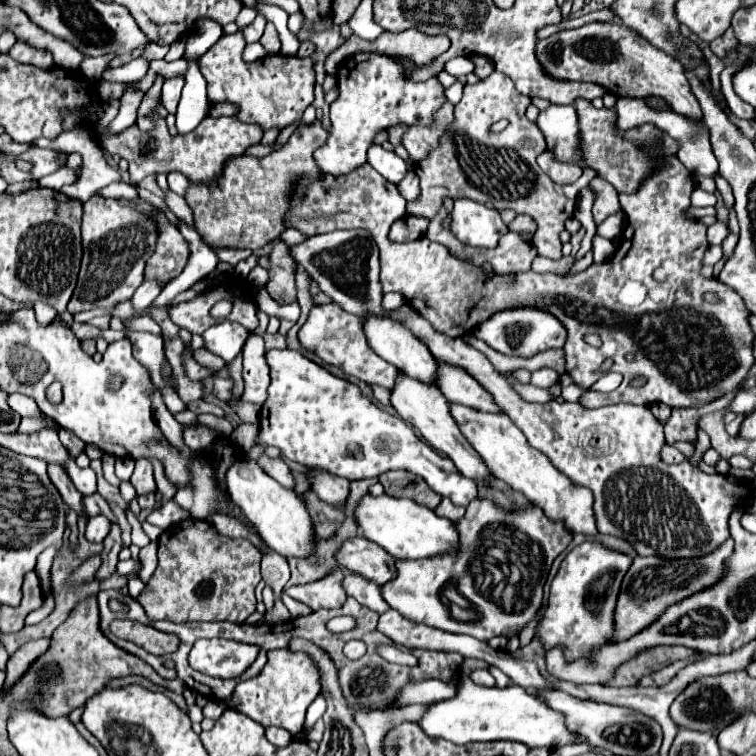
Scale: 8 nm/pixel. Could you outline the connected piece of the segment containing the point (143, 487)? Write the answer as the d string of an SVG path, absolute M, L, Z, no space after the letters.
M146 457L136 459L136 469L134 469L134 473L132 473L130 483L134 485L134 489L136 489L138 495L156 491L154 471L152 471L152 463L150 463L150 459L146 459Z

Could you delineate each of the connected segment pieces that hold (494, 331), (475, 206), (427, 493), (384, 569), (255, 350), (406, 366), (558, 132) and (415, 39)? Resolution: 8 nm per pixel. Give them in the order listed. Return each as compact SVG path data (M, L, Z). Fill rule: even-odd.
M530 307L522 311L502 311L498 315L492 315L486 323L482 323L474 335L488 343L492 349L504 353L504 355L516 355L516 357L532 357L536 353L548 351L548 349L560 349L566 343L566 329L558 319L552 315L546 315L546 311L528 311Z
M458 197L454 199L450 231L466 245L494 247L494 243L504 233L508 233L508 227L506 223L502 223L496 209L488 209L478 201Z
M386 471L378 479L384 485L386 495L390 497L410 497L416 503L422 503L430 509L436 509L442 501L442 497L434 493L424 479L410 471Z
M364 537L346 539L342 547L336 551L336 561L342 569L358 573L374 581L376 585L382 585L394 579L392 555L386 555L382 547L378 547L376 543L370 543Z
M250 337L244 345L244 401L262 405L266 401L266 389L270 383L270 367L266 363L264 347L258 343L250 343Z
M366 315L364 317L364 335L366 341L370 345L370 349L380 355L384 361L392 363L394 367L398 367L400 371L406 371L406 375L414 377L414 379L422 379L424 383L434 383L434 357L428 351L428 347L424 347L424 343L410 333L408 327L404 327L402 323L396 323L388 317L378 317L378 315Z
M550 105L538 115L538 127L556 161L576 163L582 169L588 167L580 151L578 113L572 105Z
M408 29L398 35L384 31L374 41L364 41L358 35L352 35L348 43L344 43L338 51L340 51L340 63L354 53L380 53L380 55L398 53L408 55L418 65L424 65L434 57L438 57L440 53L444 53L450 47L448 41L450 39L446 39L446 35L428 35L418 29Z

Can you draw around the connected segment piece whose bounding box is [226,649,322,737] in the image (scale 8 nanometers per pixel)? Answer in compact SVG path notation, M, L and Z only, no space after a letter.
M274 649L268 651L268 661L260 675L238 683L234 699L228 699L226 705L252 717L264 727L282 727L294 737L302 731L306 709L318 697L320 689L320 669L314 659L310 659L310 655L292 653L290 649Z

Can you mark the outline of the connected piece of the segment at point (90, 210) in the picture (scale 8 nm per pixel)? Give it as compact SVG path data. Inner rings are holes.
M100 195L83 203L81 222L83 246L82 269L76 291L68 303L68 311L80 313L96 307L114 307L128 301L144 281L144 267L156 249L158 227L144 211L136 211L134 205L120 205L118 199L106 199Z

